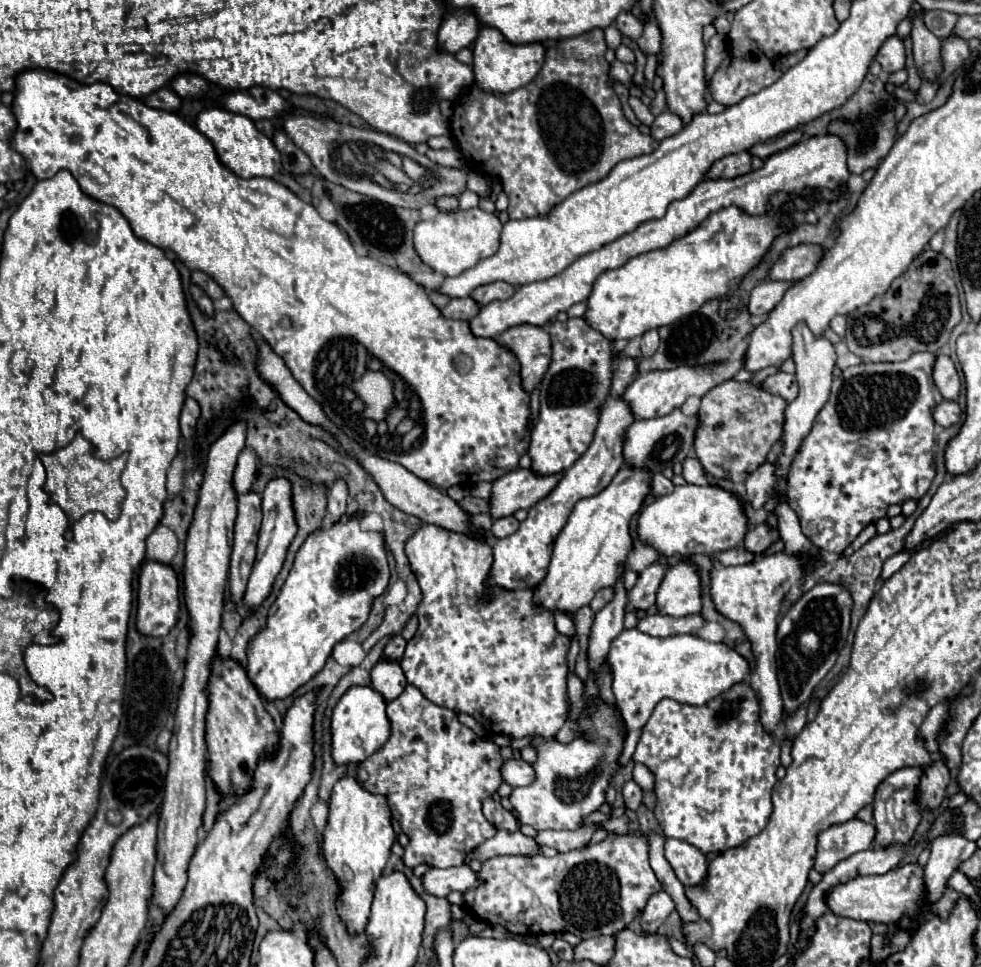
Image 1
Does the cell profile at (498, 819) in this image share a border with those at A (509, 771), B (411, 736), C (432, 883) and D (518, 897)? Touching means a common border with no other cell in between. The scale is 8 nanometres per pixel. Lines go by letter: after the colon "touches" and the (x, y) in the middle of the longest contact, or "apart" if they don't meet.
A: apart
B: touches (485, 816)
C: apart
D: apart

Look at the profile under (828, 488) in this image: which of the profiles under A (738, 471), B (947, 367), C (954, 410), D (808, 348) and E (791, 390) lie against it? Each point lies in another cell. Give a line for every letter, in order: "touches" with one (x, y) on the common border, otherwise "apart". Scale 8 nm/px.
A: apart
B: touches (933, 380)
C: touches (932, 413)
D: touches (810, 429)
E: apart

